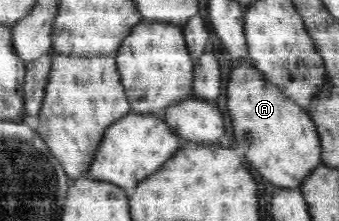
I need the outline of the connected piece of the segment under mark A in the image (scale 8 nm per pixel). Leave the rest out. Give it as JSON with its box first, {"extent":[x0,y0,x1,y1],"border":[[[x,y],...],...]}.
{"extent":[227,58,321,188],"border":[[[248,58],[233,62],[227,86],[227,110],[233,136],[247,162],[277,188],[300,188],[321,164],[321,139],[313,119],[281,93]]]}

